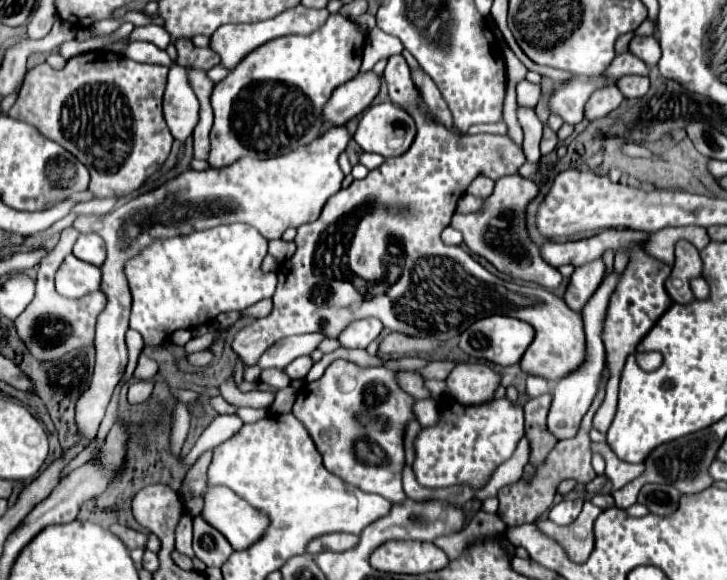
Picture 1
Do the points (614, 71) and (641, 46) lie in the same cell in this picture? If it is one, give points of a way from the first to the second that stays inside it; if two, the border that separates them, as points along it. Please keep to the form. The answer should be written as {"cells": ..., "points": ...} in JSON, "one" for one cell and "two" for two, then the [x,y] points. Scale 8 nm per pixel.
{"cells":"two","points":[[628,50],[631,53],[633,53],[633,55],[640,57],[646,63],[647,68]]}

